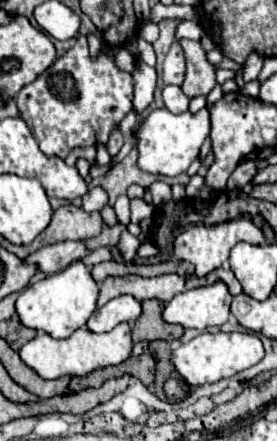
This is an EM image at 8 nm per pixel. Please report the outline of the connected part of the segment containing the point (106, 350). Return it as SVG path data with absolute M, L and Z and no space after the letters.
M119 323L109 333L91 333L89 329L81 327L67 339L53 339L47 333L37 333L37 337L25 343L19 351L19 357L27 367L31 367L43 379L59 379L63 375L87 377L95 369L103 369L109 365L119 365L131 355L131 329L127 323Z

